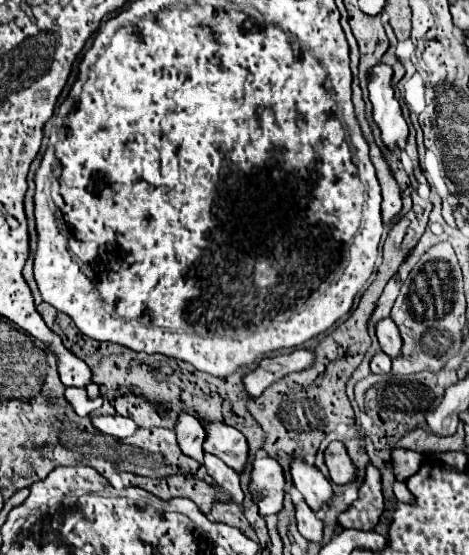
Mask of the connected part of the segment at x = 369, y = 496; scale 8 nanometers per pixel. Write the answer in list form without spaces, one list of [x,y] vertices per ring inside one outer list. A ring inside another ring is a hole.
[[[370,464],[366,470],[366,480],[358,490],[358,498],[338,516],[338,524],[344,528],[372,530],[378,524],[382,510],[384,500],[380,490],[380,472]]]

